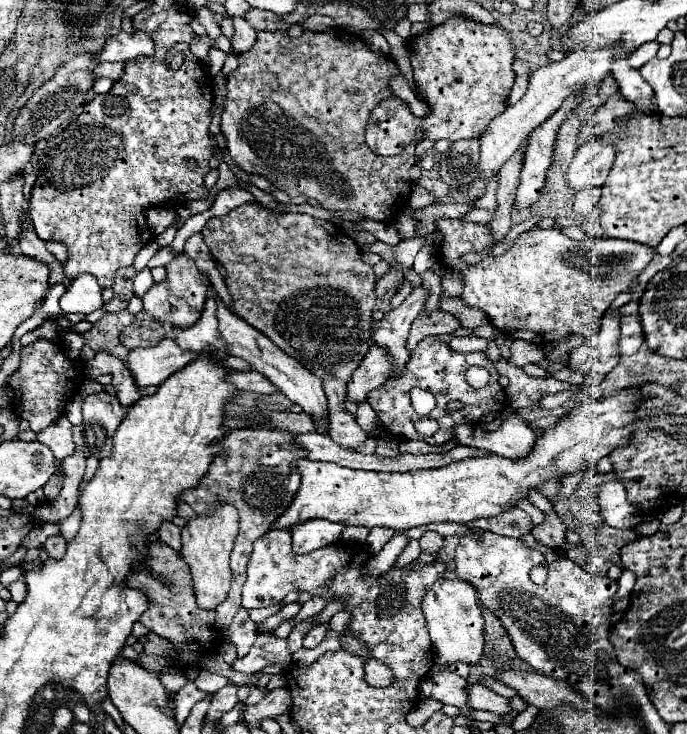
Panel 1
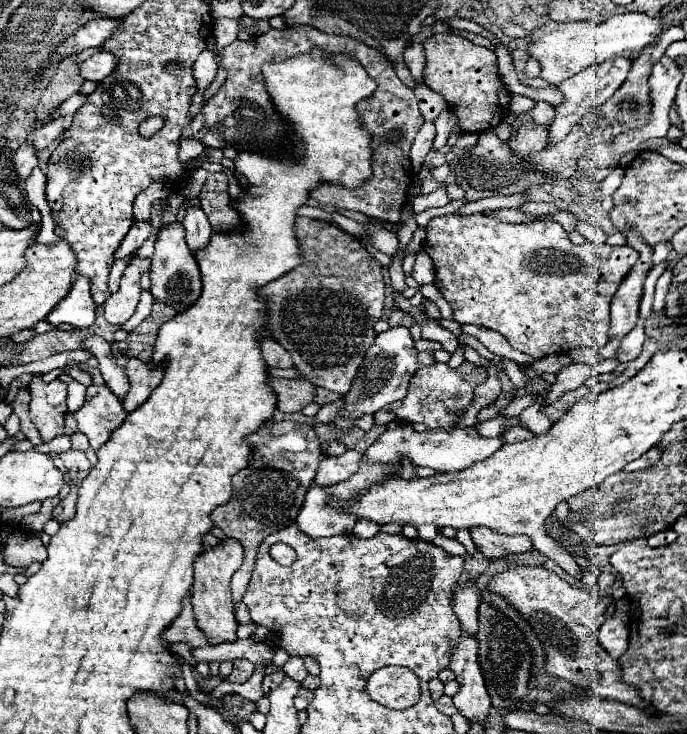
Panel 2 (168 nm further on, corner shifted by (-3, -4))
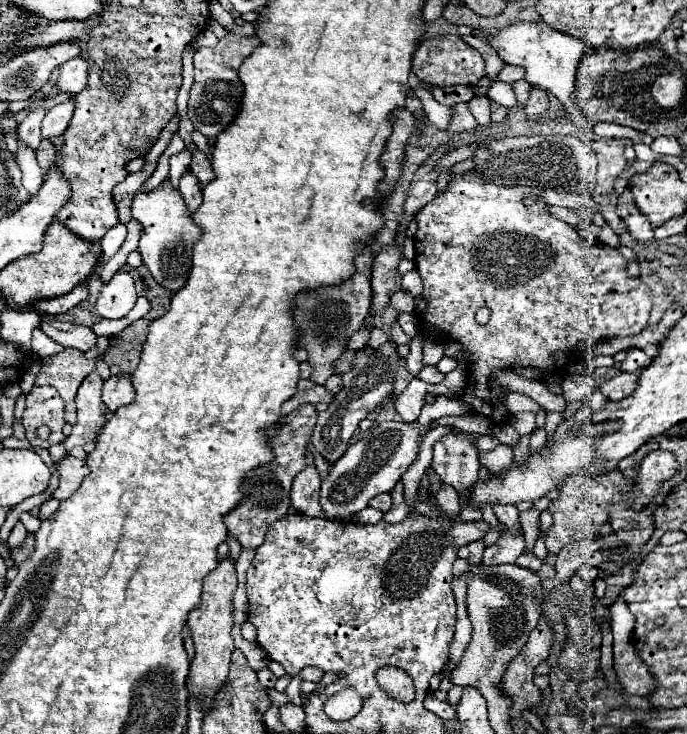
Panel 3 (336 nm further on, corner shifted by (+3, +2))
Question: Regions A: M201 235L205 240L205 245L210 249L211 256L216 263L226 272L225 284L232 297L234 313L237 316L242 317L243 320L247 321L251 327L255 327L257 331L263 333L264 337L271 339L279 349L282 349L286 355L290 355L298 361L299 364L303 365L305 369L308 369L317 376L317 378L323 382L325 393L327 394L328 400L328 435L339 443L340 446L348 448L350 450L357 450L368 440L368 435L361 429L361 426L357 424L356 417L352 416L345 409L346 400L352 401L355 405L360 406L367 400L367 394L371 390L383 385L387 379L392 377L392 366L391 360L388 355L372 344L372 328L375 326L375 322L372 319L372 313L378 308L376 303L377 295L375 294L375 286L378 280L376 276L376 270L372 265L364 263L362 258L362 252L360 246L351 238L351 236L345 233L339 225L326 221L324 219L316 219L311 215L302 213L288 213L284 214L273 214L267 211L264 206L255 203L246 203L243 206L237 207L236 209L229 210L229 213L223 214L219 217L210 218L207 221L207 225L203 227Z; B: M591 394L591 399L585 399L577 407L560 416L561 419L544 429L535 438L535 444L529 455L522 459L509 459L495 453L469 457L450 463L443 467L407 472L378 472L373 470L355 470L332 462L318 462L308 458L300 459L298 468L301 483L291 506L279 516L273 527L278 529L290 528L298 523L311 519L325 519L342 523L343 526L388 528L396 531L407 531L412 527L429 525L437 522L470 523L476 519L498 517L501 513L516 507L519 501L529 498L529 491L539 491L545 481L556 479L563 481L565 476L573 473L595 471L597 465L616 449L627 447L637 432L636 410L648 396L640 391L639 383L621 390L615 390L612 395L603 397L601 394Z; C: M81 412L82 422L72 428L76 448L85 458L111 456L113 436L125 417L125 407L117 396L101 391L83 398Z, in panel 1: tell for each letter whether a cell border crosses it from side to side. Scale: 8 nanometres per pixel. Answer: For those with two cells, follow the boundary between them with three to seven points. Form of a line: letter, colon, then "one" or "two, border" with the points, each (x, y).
A: two, border (371, 343), (366, 355), (346, 381), (343, 396), (346, 399)
B: one
C: one

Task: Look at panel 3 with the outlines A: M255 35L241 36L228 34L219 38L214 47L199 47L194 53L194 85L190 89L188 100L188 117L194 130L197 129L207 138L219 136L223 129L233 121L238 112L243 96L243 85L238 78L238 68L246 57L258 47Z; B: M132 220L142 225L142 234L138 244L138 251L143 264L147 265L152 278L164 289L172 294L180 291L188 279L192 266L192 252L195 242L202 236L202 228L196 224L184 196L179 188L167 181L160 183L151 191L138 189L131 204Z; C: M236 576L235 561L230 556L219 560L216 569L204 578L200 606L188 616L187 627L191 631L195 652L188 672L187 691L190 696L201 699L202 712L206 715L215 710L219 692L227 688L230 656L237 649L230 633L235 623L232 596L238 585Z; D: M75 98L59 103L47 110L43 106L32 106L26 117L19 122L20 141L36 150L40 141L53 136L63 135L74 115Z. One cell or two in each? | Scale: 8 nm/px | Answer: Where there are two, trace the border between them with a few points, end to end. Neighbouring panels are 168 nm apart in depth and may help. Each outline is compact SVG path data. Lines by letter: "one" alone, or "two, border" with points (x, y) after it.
A: one
B: one
C: one
D: two, border (47, 110), (40, 122), (40, 134), (43, 138)

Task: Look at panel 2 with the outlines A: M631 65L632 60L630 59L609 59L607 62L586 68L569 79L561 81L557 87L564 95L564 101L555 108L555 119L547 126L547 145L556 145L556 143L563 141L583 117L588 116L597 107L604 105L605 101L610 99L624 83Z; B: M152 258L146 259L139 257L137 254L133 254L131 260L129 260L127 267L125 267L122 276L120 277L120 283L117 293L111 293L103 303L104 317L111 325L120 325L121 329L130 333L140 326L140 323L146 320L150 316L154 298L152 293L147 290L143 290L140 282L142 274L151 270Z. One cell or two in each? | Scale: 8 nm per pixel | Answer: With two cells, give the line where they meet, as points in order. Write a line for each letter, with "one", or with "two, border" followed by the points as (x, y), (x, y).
A: one
B: two, border (142, 289), (131, 316), (120, 325)

